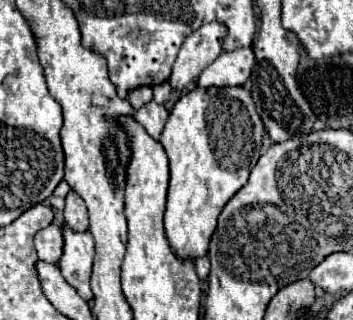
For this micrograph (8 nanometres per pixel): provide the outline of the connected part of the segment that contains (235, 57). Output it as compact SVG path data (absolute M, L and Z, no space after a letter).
M249 47L221 53L197 79L199 87L229 87L243 85L251 77L255 53Z

